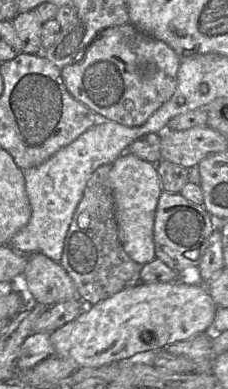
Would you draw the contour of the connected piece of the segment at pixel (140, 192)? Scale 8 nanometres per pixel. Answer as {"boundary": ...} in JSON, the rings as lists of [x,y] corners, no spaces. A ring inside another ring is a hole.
{"boundary":[[[125,152],[112,163],[109,179],[119,239],[127,255],[143,266],[156,258],[153,226],[157,203],[163,192],[156,165]]]}

